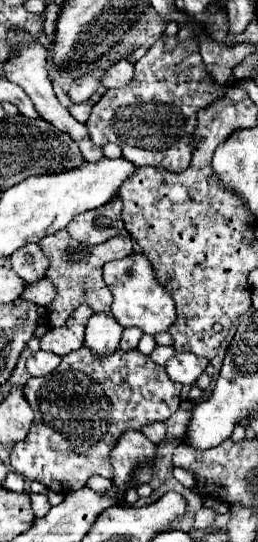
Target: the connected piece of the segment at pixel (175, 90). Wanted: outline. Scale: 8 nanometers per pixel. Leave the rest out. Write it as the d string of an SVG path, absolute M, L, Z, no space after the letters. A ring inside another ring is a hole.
M160 37L148 53L134 65L134 79L122 89L108 89L108 93L94 105L86 127L90 129L92 141L102 147L106 143L116 143L122 147L122 157L132 161L134 165L152 165L152 167L166 167L168 171L180 173L188 167L192 151L194 151L194 129L196 129L196 113L212 105L226 93L226 87L218 85L212 75L206 71L202 63L198 41L186 39L180 41L174 37Z

